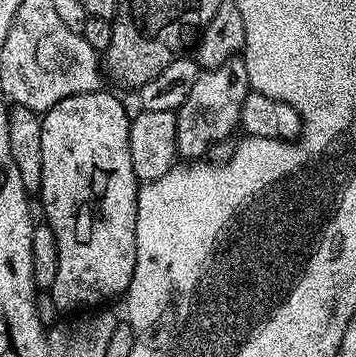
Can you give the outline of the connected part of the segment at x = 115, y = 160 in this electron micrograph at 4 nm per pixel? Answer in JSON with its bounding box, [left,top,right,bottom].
[38,91,138,311]

